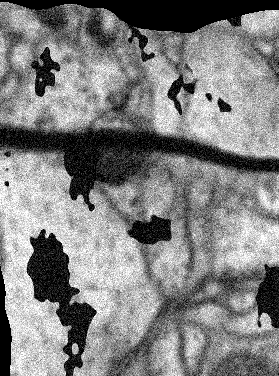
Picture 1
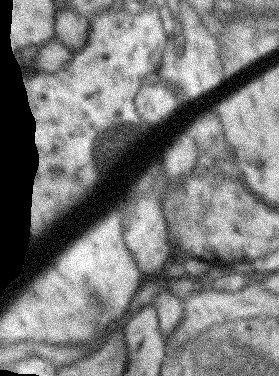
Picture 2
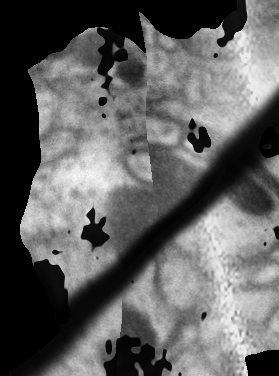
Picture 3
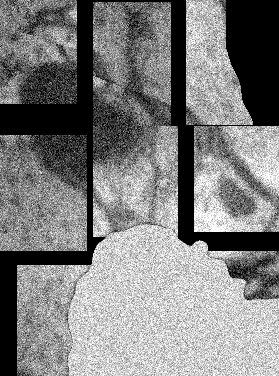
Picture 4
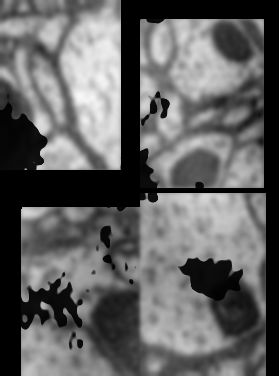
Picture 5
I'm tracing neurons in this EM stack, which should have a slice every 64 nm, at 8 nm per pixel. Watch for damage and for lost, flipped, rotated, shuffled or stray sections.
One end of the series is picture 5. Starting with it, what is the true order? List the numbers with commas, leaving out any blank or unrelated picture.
5, 3, 4, 2, 1

